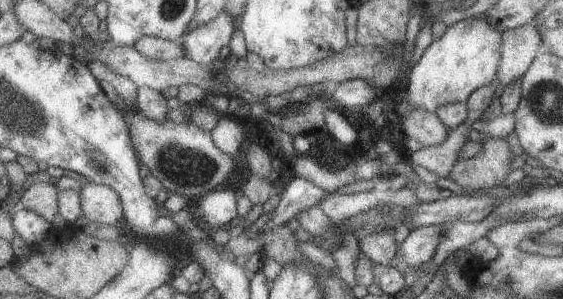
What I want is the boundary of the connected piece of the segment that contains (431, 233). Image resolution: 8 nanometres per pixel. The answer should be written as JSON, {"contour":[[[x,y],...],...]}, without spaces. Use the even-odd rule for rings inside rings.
{"contour":[[[445,224],[419,226],[410,231],[404,241],[398,242],[401,259],[405,259],[409,267],[419,268],[419,265],[426,263],[435,255],[443,233]]]}

